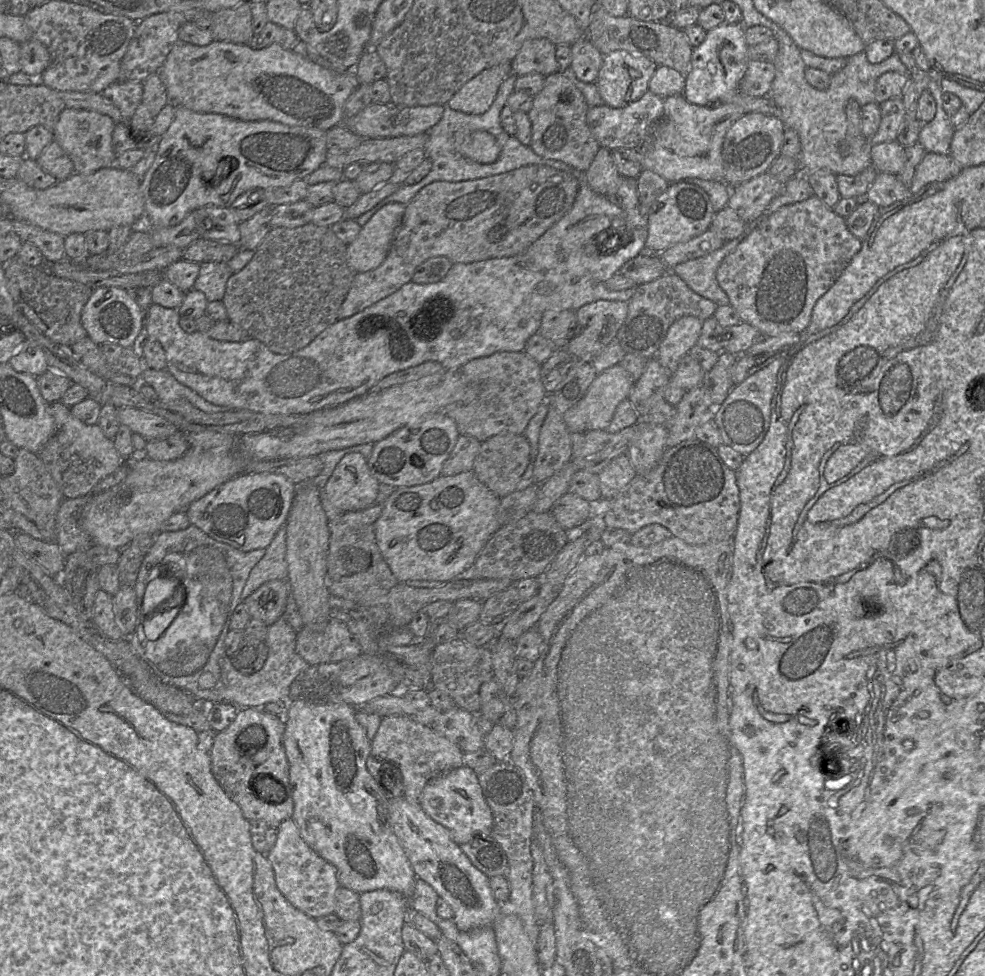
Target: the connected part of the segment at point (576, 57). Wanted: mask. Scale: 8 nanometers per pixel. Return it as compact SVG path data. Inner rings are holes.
M585 35L571 45L571 67L577 78L585 83L595 83L602 66L604 55Z

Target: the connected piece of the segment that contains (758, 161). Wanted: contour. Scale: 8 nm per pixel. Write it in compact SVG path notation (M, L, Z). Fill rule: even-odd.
M750 112L737 119L728 129L722 146L725 183L729 187L735 187L767 172L781 154L781 144L786 128L779 116Z

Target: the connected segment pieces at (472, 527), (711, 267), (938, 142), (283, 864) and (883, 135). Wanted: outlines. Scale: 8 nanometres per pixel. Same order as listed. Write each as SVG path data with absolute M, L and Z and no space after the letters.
M473 471L452 476L440 475L425 484L398 487L383 502L382 512L374 522L376 543L399 582L453 581L473 565L490 537L501 526L498 518L500 499L479 481Z
M746 222L743 233L737 238L726 241L722 247L705 256L682 262L669 271L683 279L695 293L711 300L717 306L729 305L730 300L720 287L716 272L722 260L752 231L753 223Z
M937 79L930 86L930 92L936 101L936 115L930 122L922 124L919 144L926 152L950 155L950 146L955 128L952 125L951 116L943 108L943 90Z
M292 818L284 820L278 827L277 840L266 857L273 867L278 889L295 908L313 919L334 913L335 893L340 886L336 868L304 841Z
M891 98L880 105L881 122L877 132L868 139L871 145L896 141L906 119L902 98Z

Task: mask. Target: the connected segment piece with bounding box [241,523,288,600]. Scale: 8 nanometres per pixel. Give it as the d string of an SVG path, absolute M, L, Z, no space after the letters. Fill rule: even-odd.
M285 523L278 529L271 543L265 549L264 556L251 570L241 593L241 599L246 599L263 583L270 580L283 580L284 577L288 577Z

